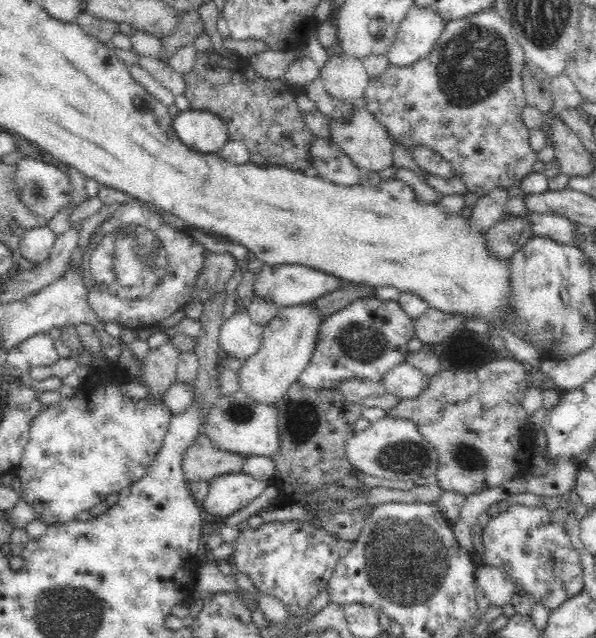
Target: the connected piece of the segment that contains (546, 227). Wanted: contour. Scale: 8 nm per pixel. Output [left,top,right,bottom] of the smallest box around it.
[525,213,580,247]

